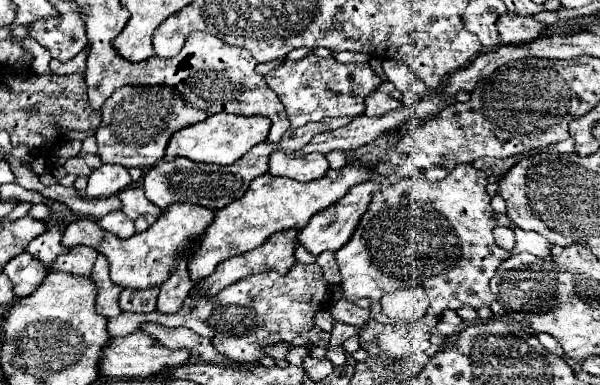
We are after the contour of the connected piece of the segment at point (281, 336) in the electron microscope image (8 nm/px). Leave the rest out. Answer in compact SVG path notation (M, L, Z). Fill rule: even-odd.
M295 264L285 276L277 272L265 272L239 280L217 292L217 296L187 296L175 314L157 310L149 314L121 312L119 316L107 320L107 332L111 338L129 336L145 322L157 322L175 328L183 326L197 332L199 336L209 338L213 346L219 352L225 352L225 356L231 360L253 362L265 356L261 352L265 344L291 342L295 346L309 346L303 334L313 328L313 316L323 306L327 306L327 282L323 280L321 268L317 264Z

